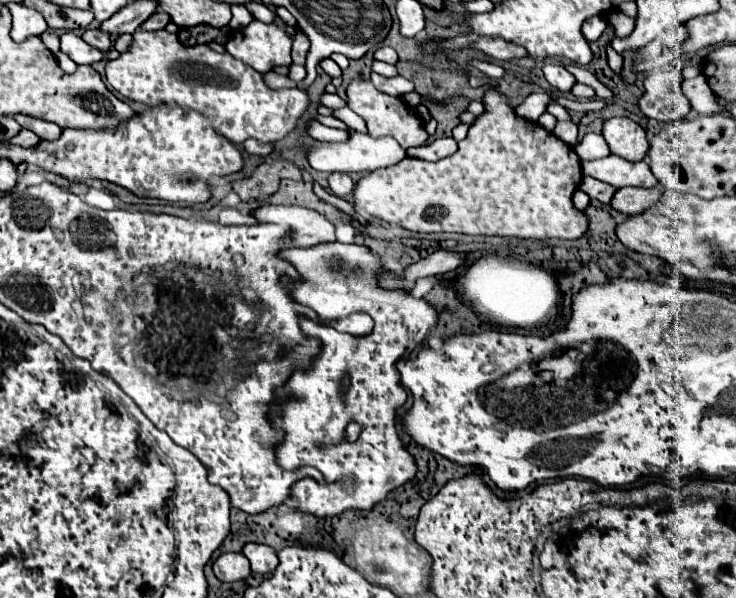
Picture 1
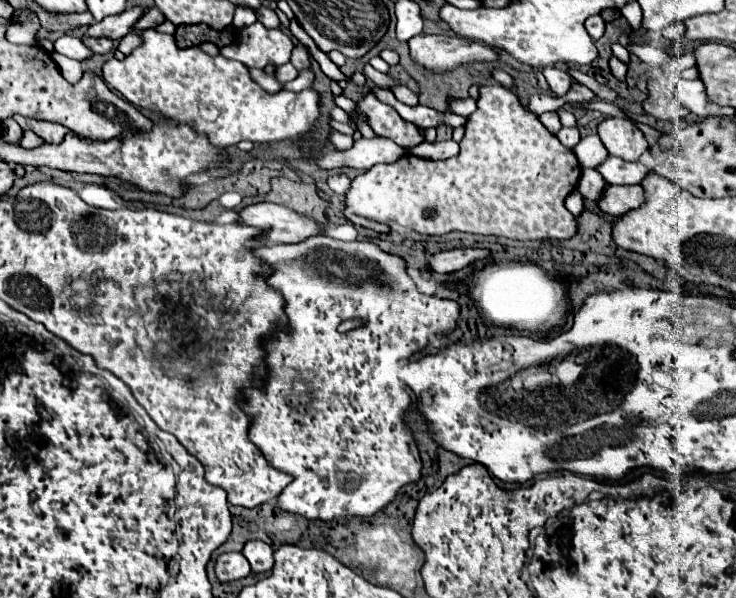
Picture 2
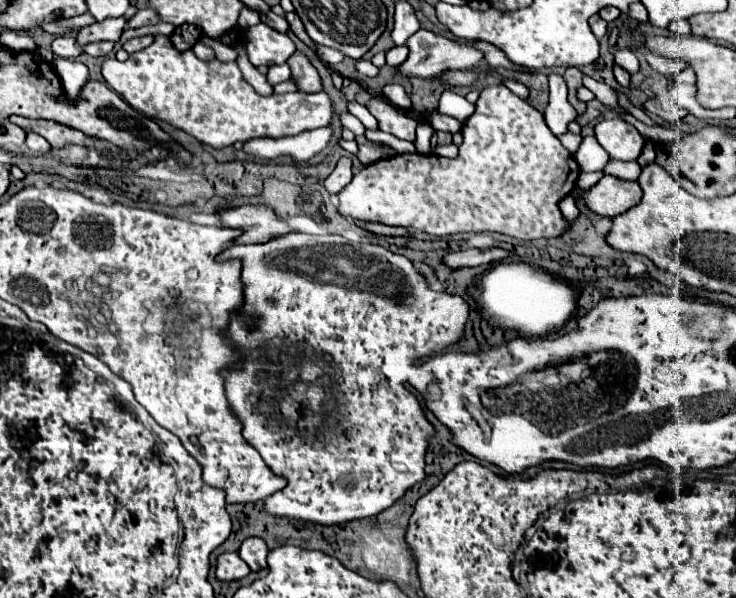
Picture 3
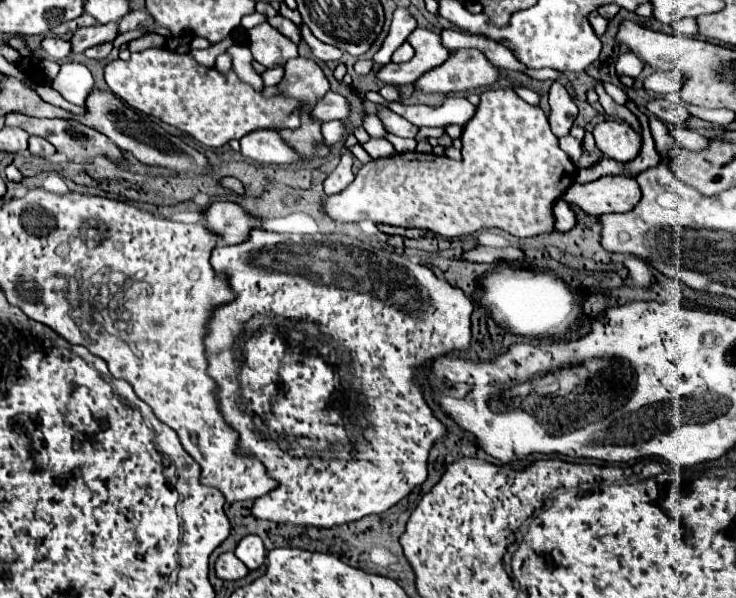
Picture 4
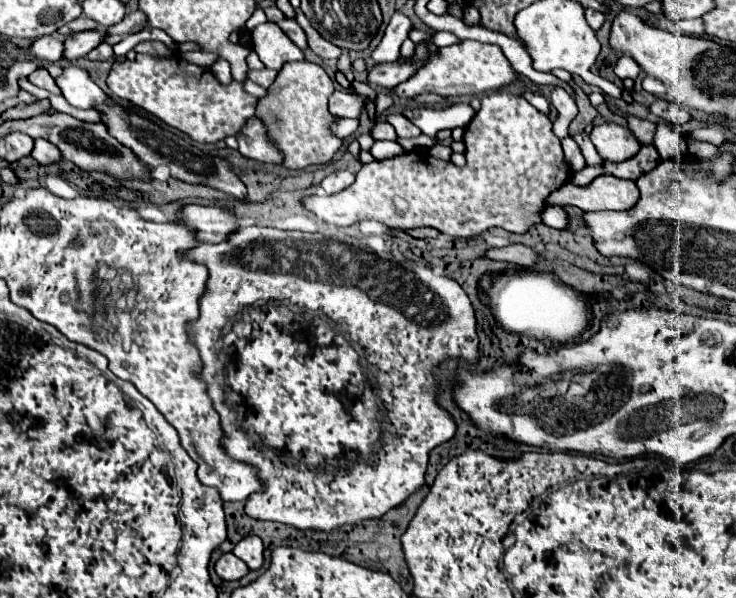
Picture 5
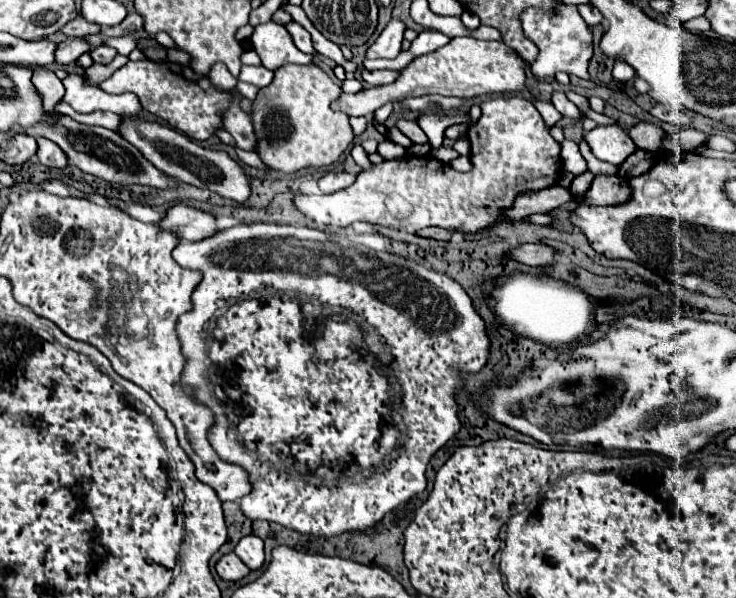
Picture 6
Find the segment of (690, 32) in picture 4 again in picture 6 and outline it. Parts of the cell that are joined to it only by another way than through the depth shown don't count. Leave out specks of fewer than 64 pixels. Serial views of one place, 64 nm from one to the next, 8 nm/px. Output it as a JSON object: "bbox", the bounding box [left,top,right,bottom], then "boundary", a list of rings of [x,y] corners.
{"bbox":[682,16,710,34],"boundary":[[[700,16],[700,18],[694,18],[694,20],[690,20],[690,22],[684,22],[682,28],[688,30],[688,32],[698,34],[698,32],[706,32],[706,30],[710,30],[710,24],[708,24],[708,20],[706,20],[704,16]]]}

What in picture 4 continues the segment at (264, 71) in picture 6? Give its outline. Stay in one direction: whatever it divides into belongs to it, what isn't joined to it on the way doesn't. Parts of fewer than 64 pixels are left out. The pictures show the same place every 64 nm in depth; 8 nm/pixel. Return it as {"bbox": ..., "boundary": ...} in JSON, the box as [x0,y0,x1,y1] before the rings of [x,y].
{"bbox":[262,66,284,86],"boundary":[[[278,66],[278,68],[270,68],[270,70],[266,70],[266,72],[262,74],[266,86],[276,86],[276,84],[280,84],[282,76],[284,76],[284,68],[282,68],[282,66]]]}

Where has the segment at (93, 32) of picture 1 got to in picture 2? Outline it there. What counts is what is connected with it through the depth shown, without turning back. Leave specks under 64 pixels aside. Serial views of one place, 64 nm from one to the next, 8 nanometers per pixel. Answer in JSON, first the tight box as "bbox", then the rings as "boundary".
{"bbox":[82,36,112,54],"boundary":[[[82,36],[82,42],[94,52],[94,54],[106,54],[112,50],[112,40],[110,38],[92,38],[92,36]]]}

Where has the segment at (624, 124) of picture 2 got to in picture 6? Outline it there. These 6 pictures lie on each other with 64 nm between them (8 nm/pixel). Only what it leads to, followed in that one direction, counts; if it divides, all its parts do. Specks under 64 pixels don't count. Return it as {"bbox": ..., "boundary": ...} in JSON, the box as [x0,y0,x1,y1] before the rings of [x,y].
{"bbox":[584,124,638,166],"boundary":[[[616,124],[596,126],[594,130],[584,134],[584,140],[590,144],[596,158],[610,162],[614,166],[622,164],[632,152],[638,150],[628,132],[624,132]]]}

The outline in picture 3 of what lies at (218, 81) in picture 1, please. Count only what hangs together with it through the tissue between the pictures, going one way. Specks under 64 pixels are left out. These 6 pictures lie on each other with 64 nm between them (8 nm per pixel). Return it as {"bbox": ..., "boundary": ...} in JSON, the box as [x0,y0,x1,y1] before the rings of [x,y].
{"bbox":[102,34,332,148],"boundary":[[[156,34],[148,48],[130,54],[126,62],[108,58],[102,64],[102,76],[134,110],[170,122],[212,148],[232,146],[252,138],[296,136],[322,128],[332,118],[332,104],[326,92],[260,96],[244,80],[236,62],[220,62],[218,58],[204,62],[192,50],[178,52],[170,38],[162,34]]]}

